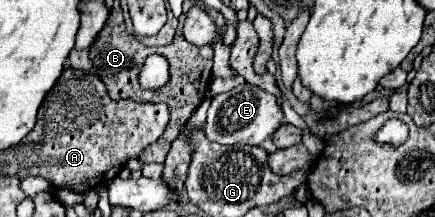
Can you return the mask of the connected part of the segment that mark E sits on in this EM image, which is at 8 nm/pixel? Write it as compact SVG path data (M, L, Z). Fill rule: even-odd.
M246 82L236 86L230 92L218 94L212 98L210 108L208 108L208 118L204 124L204 134L208 140L218 142L218 144L260 144L266 138L270 138L276 128L282 124L282 110L276 106L276 98L272 94L260 90L258 86L248 86Z

